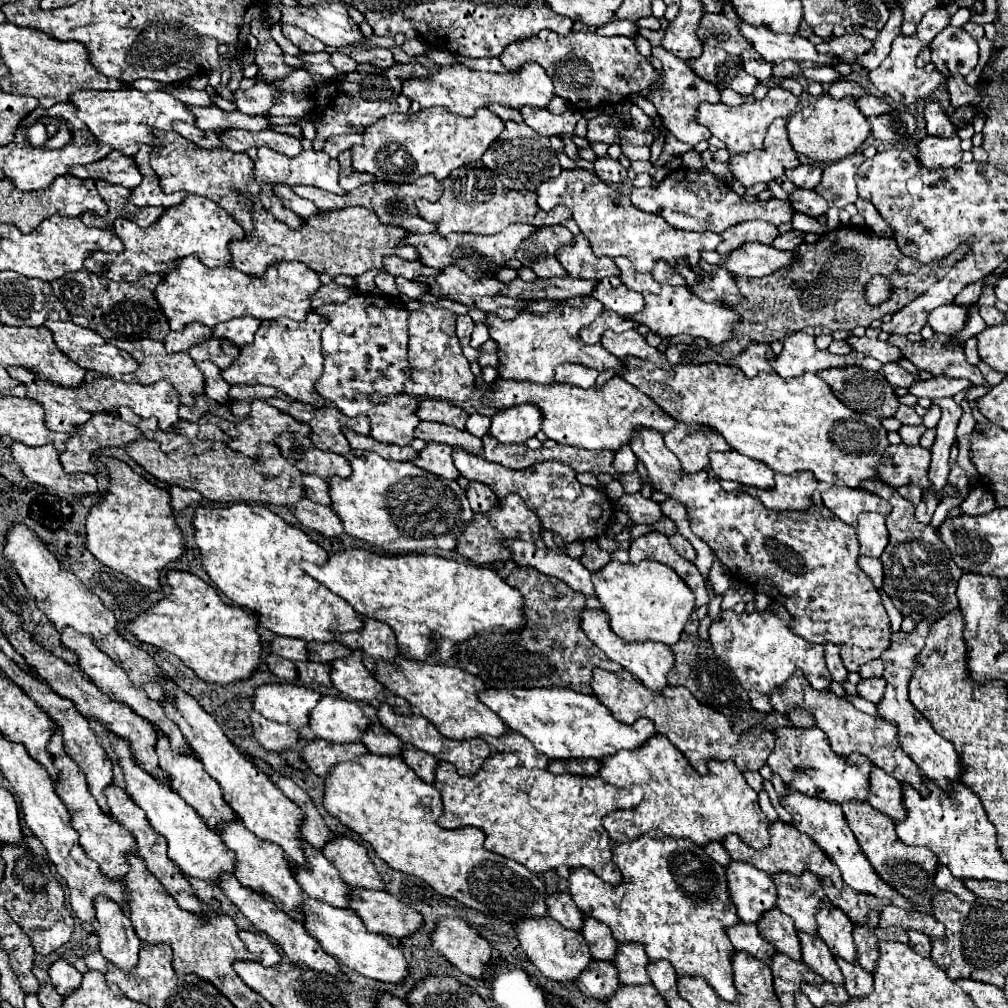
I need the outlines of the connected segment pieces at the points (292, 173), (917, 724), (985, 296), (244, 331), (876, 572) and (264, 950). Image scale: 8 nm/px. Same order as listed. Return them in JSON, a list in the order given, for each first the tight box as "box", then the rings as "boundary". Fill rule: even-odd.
[{"box":[254,148,344,194],"boundary":[[[260,148],[258,150],[258,158],[254,162],[254,176],[258,182],[266,182],[266,184],[310,184],[310,186],[318,186],[322,190],[334,192],[334,194],[344,194],[344,190],[338,184],[338,160],[330,158],[324,150],[302,150],[298,156],[290,158],[284,154],[278,154],[270,148]]]},{"box":[876,618,962,788],"boundary":[[[924,618],[922,622],[916,624],[916,628],[912,632],[900,630],[900,632],[894,632],[890,636],[890,646],[880,656],[880,660],[884,662],[882,678],[886,680],[886,690],[884,690],[882,700],[876,704],[876,708],[878,708],[878,714],[882,718],[886,718],[888,722],[892,722],[898,728],[900,748],[920,766],[922,774],[930,780],[936,780],[936,784],[940,784],[944,788],[952,788],[952,782],[958,782],[960,772],[962,772],[958,754],[956,754],[952,742],[938,736],[934,732],[934,728],[930,726],[930,722],[912,706],[912,702],[908,698],[908,682],[910,682],[914,668],[916,668],[916,656],[924,648],[924,642],[926,642],[926,636],[930,634],[930,628],[932,628],[932,622]]]},{"box":[980,276,998,306],"boundary":[[[994,276],[986,278],[986,286],[984,286],[982,296],[980,296],[980,306],[992,306],[996,302],[996,294],[994,294],[994,284],[996,282],[998,282],[998,278],[994,278]]]},{"box":[214,316,260,344],"boundary":[[[242,316],[236,320],[226,320],[214,328],[214,336],[220,340],[232,340],[232,344],[250,344],[254,340],[254,332],[258,330],[260,320],[252,320],[252,316]]]},{"box":[858,556,882,588],"boundary":[[[860,556],[860,558],[858,558],[858,566],[872,578],[872,582],[874,582],[876,588],[882,586],[882,562],[880,562],[878,558],[872,560],[872,558]]]},{"box":[240,932,282,966],"boundary":[[[240,932],[240,940],[244,942],[244,946],[252,952],[252,954],[256,954],[256,956],[260,956],[260,964],[264,964],[264,966],[274,966],[274,964],[280,964],[282,962],[282,956],[280,956],[280,952],[276,950],[276,944],[274,942],[270,942],[266,936],[260,936],[260,934],[256,934],[256,932]]]}]

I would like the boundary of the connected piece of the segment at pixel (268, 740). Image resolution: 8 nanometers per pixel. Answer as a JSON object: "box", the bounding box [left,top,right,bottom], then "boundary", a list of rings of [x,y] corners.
{"box":[250,712,298,752],"boundary":[[[250,712],[250,724],[254,738],[270,752],[280,752],[284,748],[290,748],[298,740],[296,728],[290,728],[288,724],[270,722],[258,712]]]}

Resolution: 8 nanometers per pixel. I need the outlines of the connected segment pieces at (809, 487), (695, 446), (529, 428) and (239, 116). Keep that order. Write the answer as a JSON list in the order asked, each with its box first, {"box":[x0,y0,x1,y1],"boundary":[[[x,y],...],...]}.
[{"box":[746,472,816,510],"boundary":[[[796,472],[790,476],[776,474],[774,476],[774,488],[770,490],[758,490],[758,488],[746,488],[748,494],[756,496],[766,508],[770,510],[804,510],[808,508],[810,496],[816,490],[816,478],[812,472]]]},{"box":[664,424,728,474],"boundary":[[[676,424],[670,432],[664,434],[666,448],[678,456],[682,472],[694,474],[708,468],[708,452],[718,450],[726,452],[728,444],[716,436],[716,432],[692,432],[686,424]]]},{"box":[490,404,540,444],"boundary":[[[520,404],[492,416],[490,436],[502,444],[522,444],[540,432],[540,424],[540,410],[532,408],[532,404]]]},{"box":[190,106,268,132],"boundary":[[[192,106],[190,108],[194,118],[196,118],[196,126],[200,130],[214,130],[214,132],[222,132],[224,128],[242,128],[242,130],[250,130],[250,132],[260,132],[260,130],[268,130],[268,122],[264,116],[248,116],[242,112],[224,112],[218,106]]]}]

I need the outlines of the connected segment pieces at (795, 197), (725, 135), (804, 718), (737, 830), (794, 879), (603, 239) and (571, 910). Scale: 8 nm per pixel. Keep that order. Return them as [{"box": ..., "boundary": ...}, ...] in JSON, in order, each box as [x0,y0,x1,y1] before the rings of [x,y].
[{"box":[788,188,828,216],"boundary":[[[796,188],[792,194],[788,194],[788,200],[796,212],[804,212],[806,216],[820,216],[828,210],[828,204],[824,204],[822,196],[816,196],[814,190],[802,190]]]},{"box":[696,86,798,152],"boundary":[[[774,86],[768,90],[764,100],[752,102],[752,104],[740,104],[740,106],[726,106],[726,104],[710,104],[710,102],[702,102],[698,106],[698,114],[696,114],[696,122],[704,124],[712,136],[716,136],[718,140],[722,140],[726,144],[726,148],[730,152],[752,152],[752,150],[760,150],[764,146],[764,132],[768,128],[768,124],[776,118],[776,116],[792,116],[796,110],[798,98],[788,92],[782,90],[780,86]]]},{"box":[788,708,816,726],"boundary":[[[792,708],[788,712],[788,720],[794,724],[794,726],[808,726],[808,724],[816,724],[816,720],[802,708]]]},{"box":[598,734,770,850],"boundary":[[[662,734],[650,736],[650,740],[636,750],[620,750],[600,758],[598,774],[604,782],[618,788],[640,784],[644,790],[644,798],[636,808],[616,810],[604,816],[604,830],[614,842],[630,842],[648,830],[662,830],[676,838],[688,836],[700,846],[708,844],[708,840],[722,840],[728,834],[738,834],[748,846],[756,850],[766,848],[770,840],[770,820],[758,806],[758,794],[746,784],[732,760],[710,762],[710,772],[698,774]]]},{"box":[772,870,832,934],"boundary":[[[806,870],[802,876],[778,872],[772,874],[772,880],[778,894],[776,906],[794,920],[796,930],[816,934],[818,908],[832,906],[820,886],[820,878]]]},{"box":[536,168,720,272],"boundary":[[[572,168],[562,170],[560,176],[546,180],[536,188],[538,206],[542,210],[552,210],[556,204],[564,204],[570,208],[580,232],[590,240],[590,246],[596,256],[628,258],[638,272],[652,272],[654,264],[664,258],[672,268],[678,258],[688,256],[690,264],[696,268],[702,250],[716,250],[720,244],[720,236],[704,230],[704,232],[686,232],[668,226],[662,216],[638,210],[628,196],[624,196],[618,188],[604,184],[594,172]]]},{"box":[546,894,584,930],"boundary":[[[550,894],[546,898],[548,904],[548,916],[554,918],[556,922],[560,922],[564,928],[570,930],[578,930],[582,926],[584,914],[580,912],[580,908],[574,904],[570,894]]]}]

